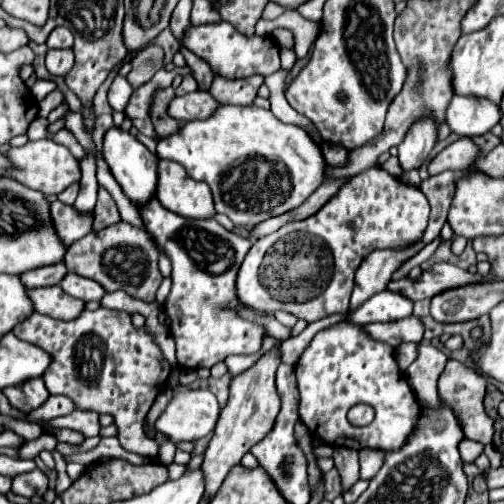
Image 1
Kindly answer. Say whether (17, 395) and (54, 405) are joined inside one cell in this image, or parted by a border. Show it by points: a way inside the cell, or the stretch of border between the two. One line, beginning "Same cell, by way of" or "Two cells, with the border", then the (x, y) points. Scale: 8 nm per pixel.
Two cells, with the border (27, 416), (29, 412), (36, 410), (41, 404), (44, 404), (50, 395)

